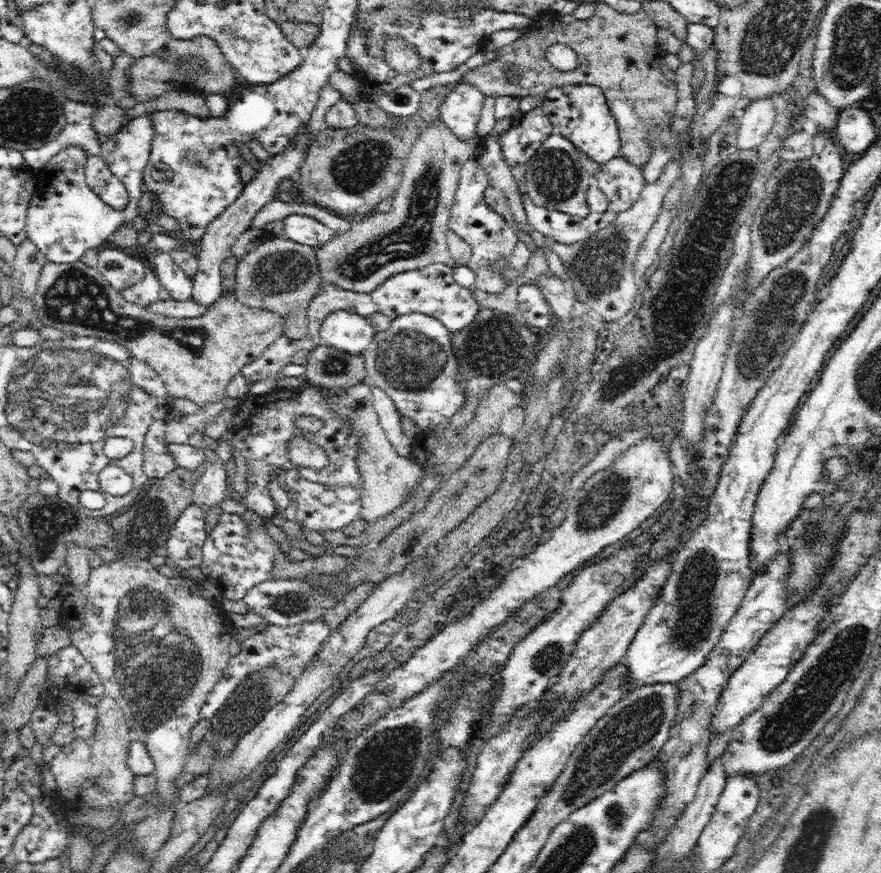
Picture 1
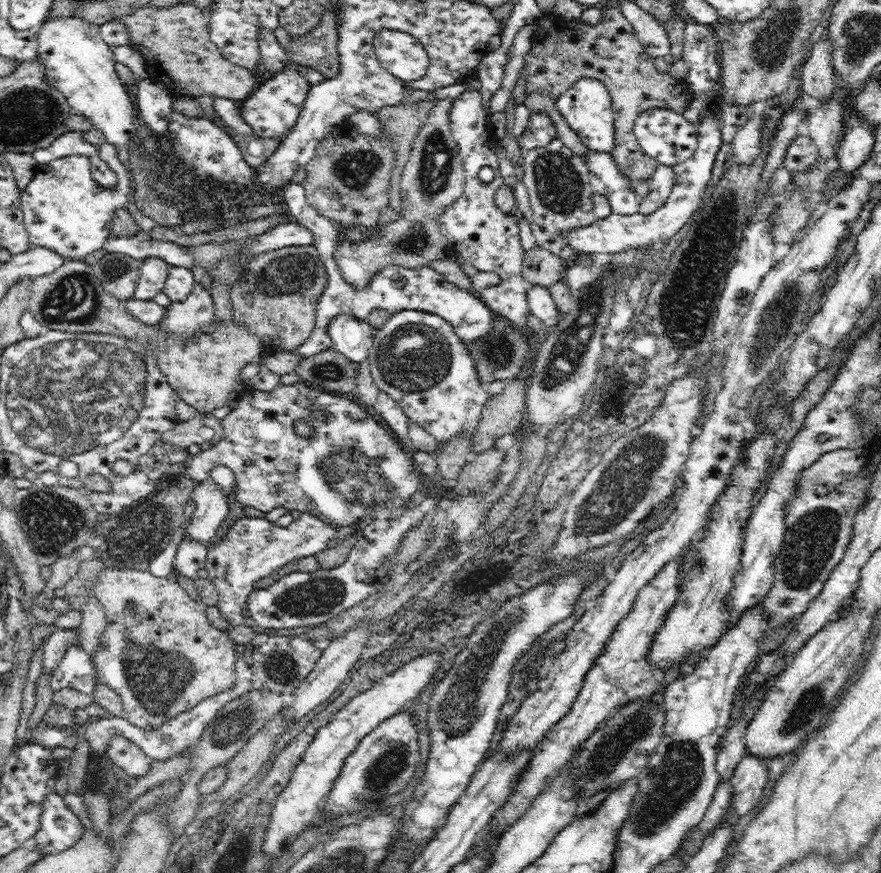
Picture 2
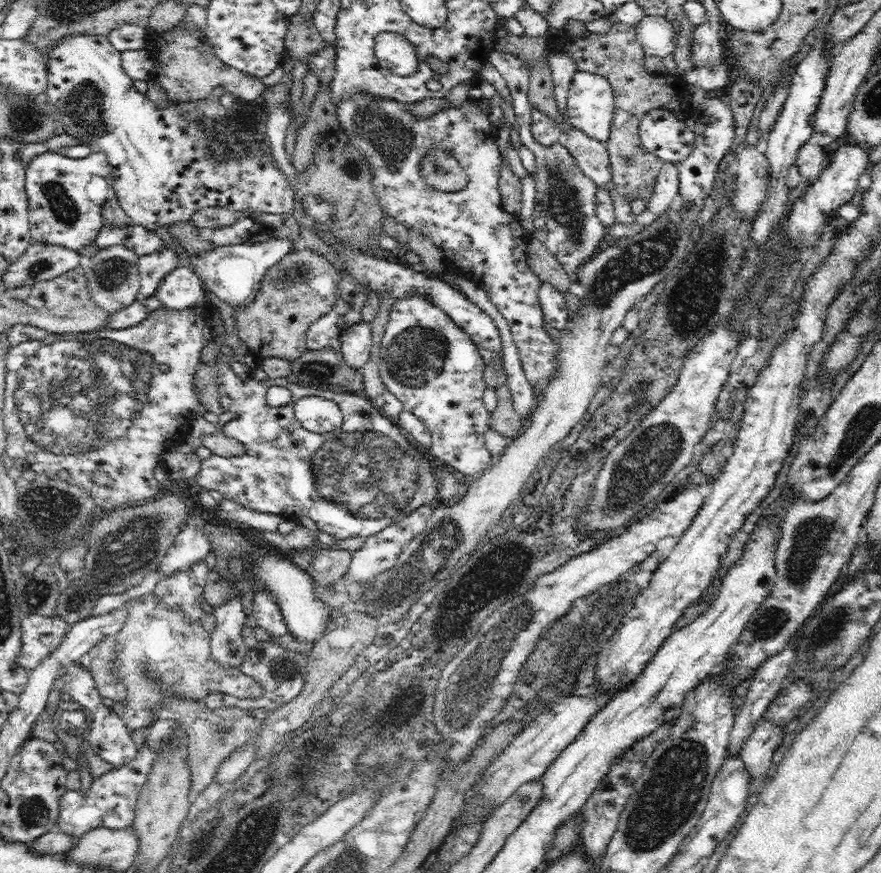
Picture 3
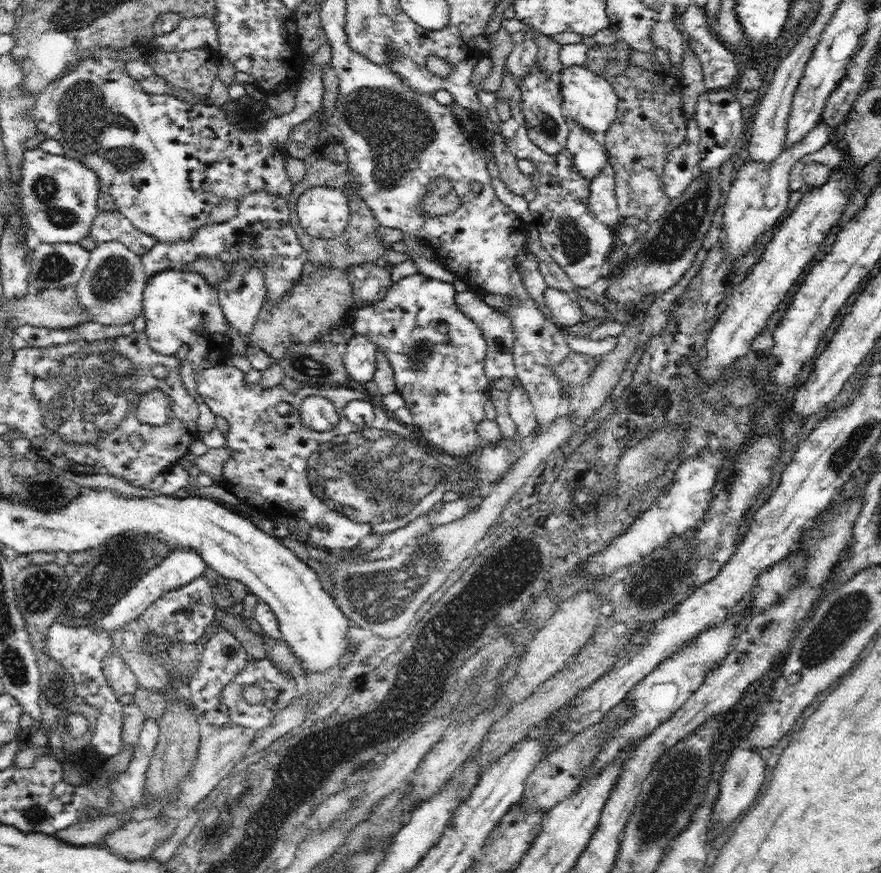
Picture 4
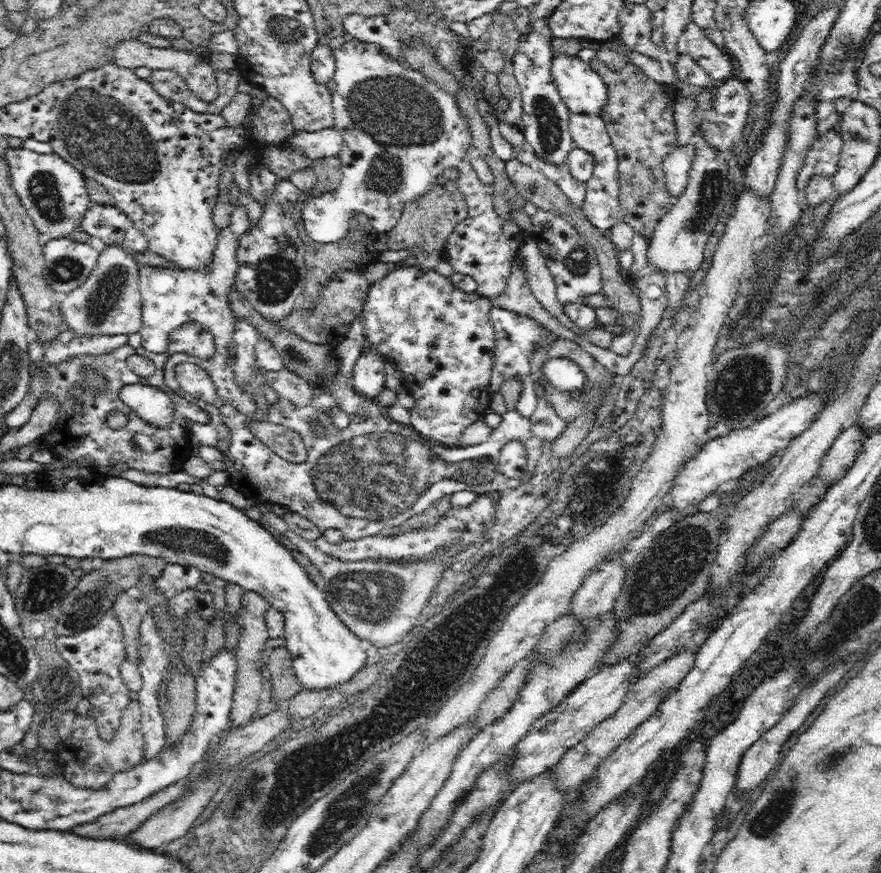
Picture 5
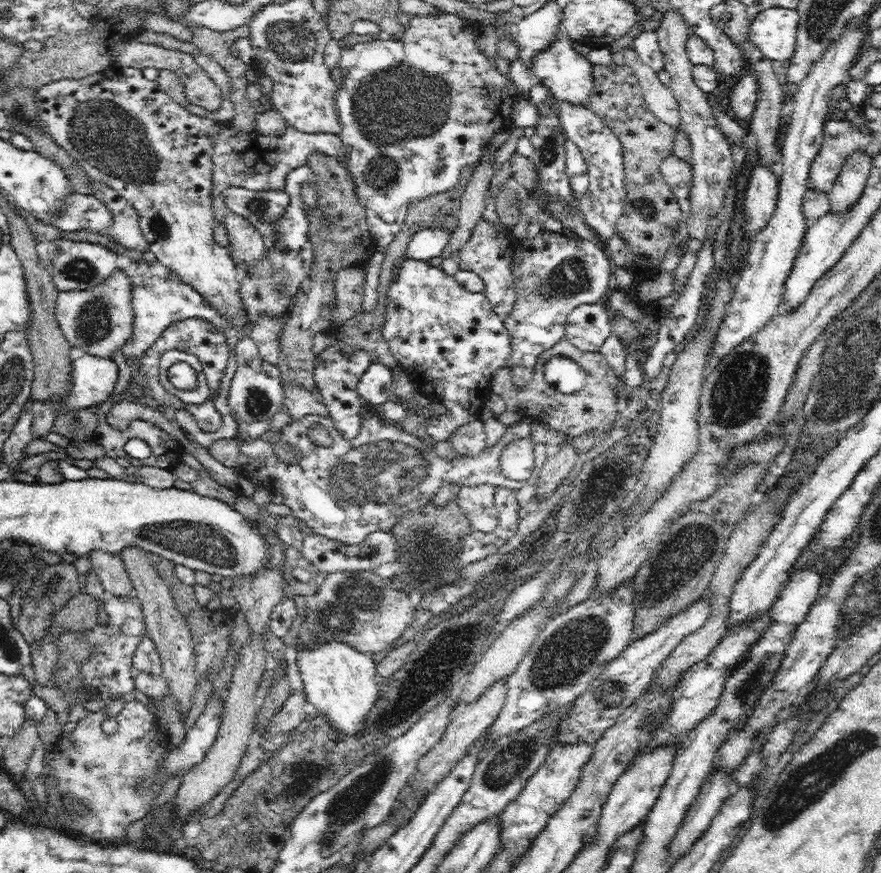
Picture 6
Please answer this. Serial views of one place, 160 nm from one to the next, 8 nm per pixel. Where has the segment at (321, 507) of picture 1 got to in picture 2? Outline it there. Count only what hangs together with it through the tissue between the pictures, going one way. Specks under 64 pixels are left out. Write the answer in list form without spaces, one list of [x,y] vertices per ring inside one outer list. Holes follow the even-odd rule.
[[[302,513],[287,527],[273,525],[265,518],[240,518],[232,526],[226,538],[207,550],[206,564],[209,579],[218,591],[217,607],[222,617],[228,621],[229,628],[244,625],[243,610],[247,606],[254,583],[266,578],[294,558],[315,556],[327,548],[330,540],[336,539],[340,526],[328,524],[312,513]]]

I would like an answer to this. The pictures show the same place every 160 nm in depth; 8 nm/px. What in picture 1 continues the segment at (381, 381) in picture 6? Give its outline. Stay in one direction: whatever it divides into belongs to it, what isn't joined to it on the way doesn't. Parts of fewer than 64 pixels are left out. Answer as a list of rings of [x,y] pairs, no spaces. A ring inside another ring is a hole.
[[[344,309],[328,314],[318,332],[323,344],[350,354],[364,354],[375,337],[375,328],[367,317]]]

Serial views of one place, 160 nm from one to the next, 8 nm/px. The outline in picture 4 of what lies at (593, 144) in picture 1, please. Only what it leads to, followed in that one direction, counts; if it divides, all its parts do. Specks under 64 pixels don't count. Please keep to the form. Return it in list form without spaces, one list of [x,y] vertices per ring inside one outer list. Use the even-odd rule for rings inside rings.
[[[570,66],[570,68],[561,71],[558,83],[567,114],[574,118],[575,122],[582,128],[590,131],[592,135],[604,136],[617,115],[619,98],[611,82],[587,70],[584,66]]]

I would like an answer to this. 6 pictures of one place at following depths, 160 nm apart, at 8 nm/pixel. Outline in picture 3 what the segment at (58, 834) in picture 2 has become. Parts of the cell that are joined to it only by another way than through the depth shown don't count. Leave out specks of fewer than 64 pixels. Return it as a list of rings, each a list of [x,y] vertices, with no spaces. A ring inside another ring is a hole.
[[[144,742],[136,758],[119,769],[114,768],[94,778],[86,792],[82,789],[64,792],[58,800],[58,822],[54,829],[59,829],[76,840],[88,830],[98,828],[98,826],[116,830],[132,827],[138,793],[146,782],[155,760],[156,754],[148,747],[148,743]]]

